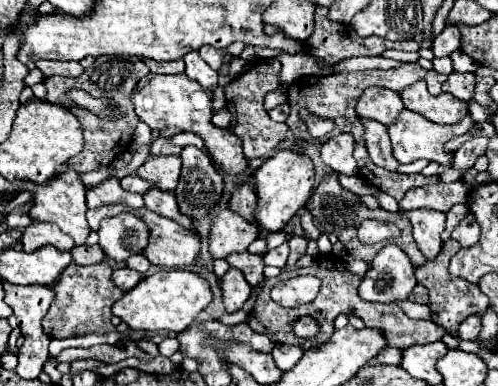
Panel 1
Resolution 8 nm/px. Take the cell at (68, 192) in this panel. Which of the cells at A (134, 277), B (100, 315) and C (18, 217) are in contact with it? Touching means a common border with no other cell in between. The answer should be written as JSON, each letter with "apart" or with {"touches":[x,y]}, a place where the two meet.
{"A":"apart","B":"apart","C":{"touches":[29,211]}}

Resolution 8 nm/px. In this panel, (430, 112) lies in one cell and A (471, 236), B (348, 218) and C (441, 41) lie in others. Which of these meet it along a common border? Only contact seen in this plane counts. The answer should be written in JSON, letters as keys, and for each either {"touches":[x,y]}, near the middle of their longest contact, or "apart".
{"A":"apart","B":"apart","C":"apart"}

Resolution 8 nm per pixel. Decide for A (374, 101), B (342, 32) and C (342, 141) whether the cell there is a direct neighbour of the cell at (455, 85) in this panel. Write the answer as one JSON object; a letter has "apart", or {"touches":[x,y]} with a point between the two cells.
{"A":"apart","B":"apart","C":"apart"}

